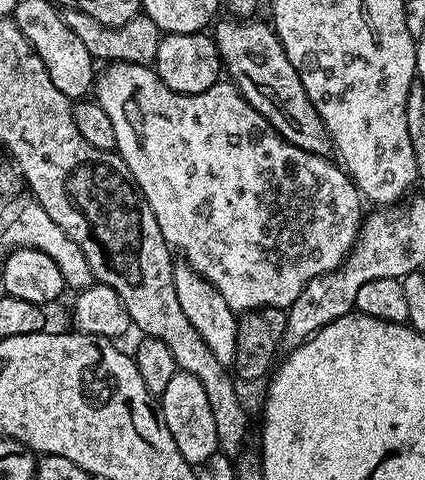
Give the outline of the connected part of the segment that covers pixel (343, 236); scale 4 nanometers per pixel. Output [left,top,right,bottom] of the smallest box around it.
[93,62,365,314]

